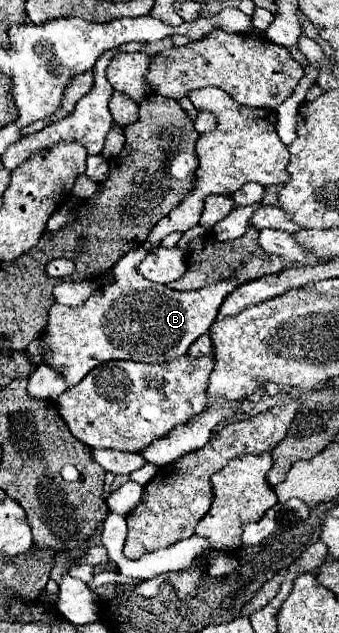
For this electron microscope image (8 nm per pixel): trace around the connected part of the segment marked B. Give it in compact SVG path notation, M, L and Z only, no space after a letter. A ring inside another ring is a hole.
M142 247L126 253L116 263L116 279L98 287L80 307L68 307L62 303L50 307L48 323L42 333L42 339L46 341L44 363L50 369L60 371L64 381L68 381L68 389L80 383L90 369L110 359L160 363L184 355L200 335L210 331L220 303L232 293L232 289L246 281L288 269L288 261L280 261L280 257L272 257L272 253L264 259L248 257L244 269L236 269L228 281L180 293L138 275L138 263L134 262L139 262L139 258L147 254L148 251Z

